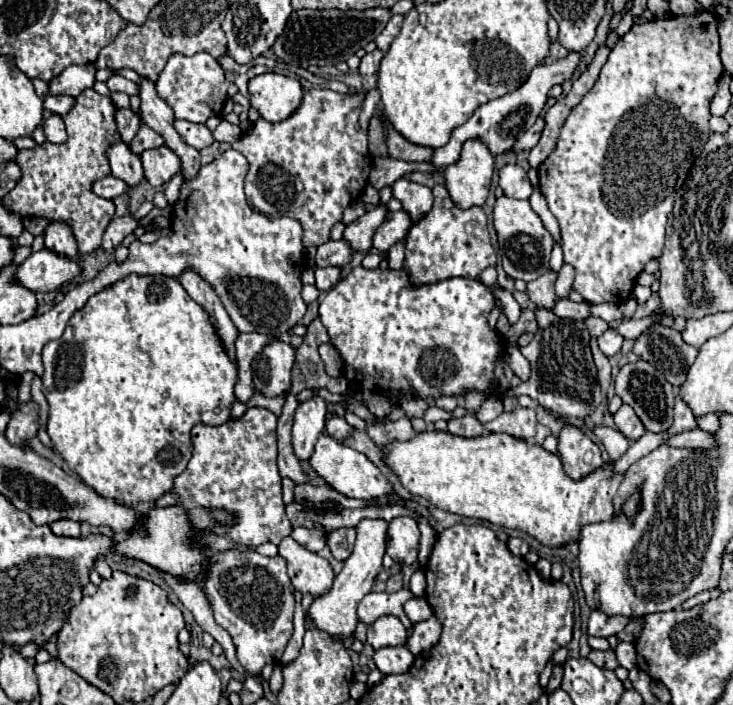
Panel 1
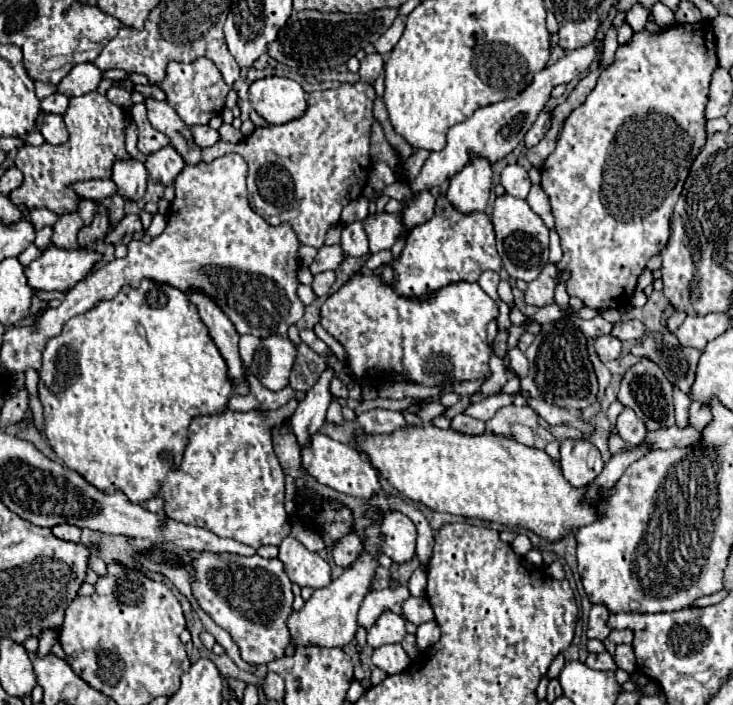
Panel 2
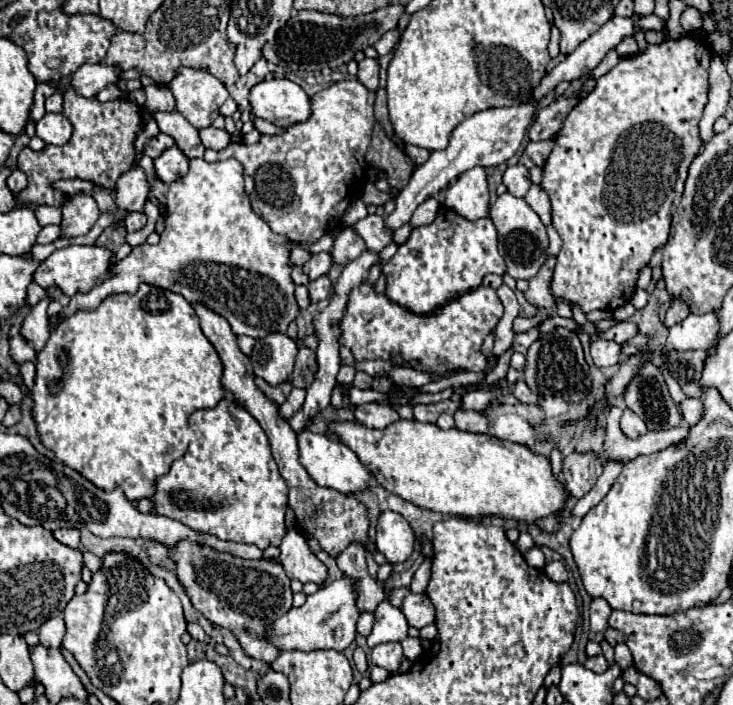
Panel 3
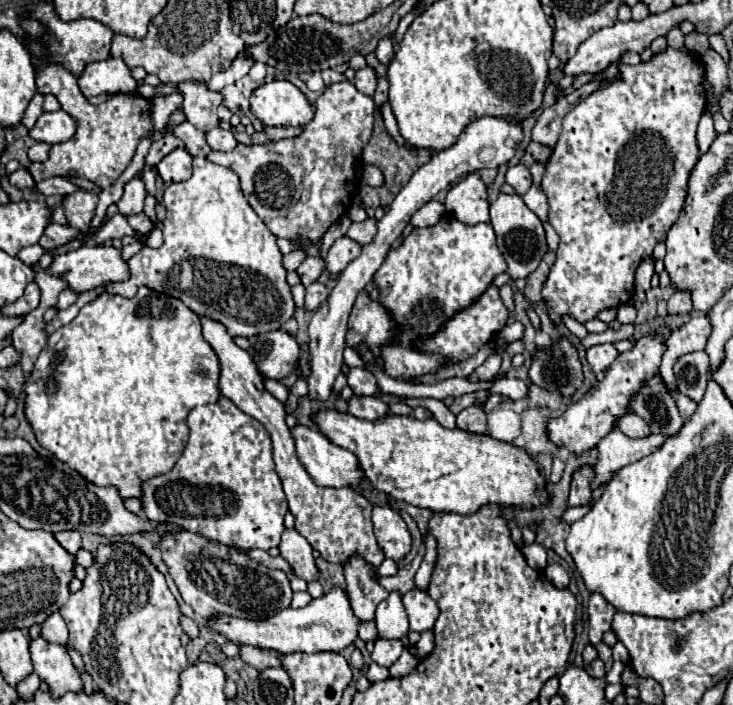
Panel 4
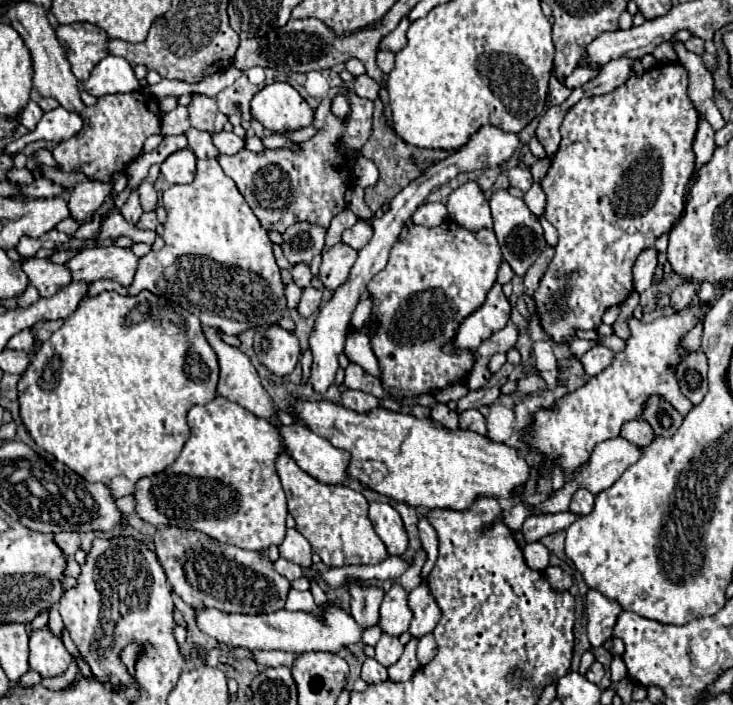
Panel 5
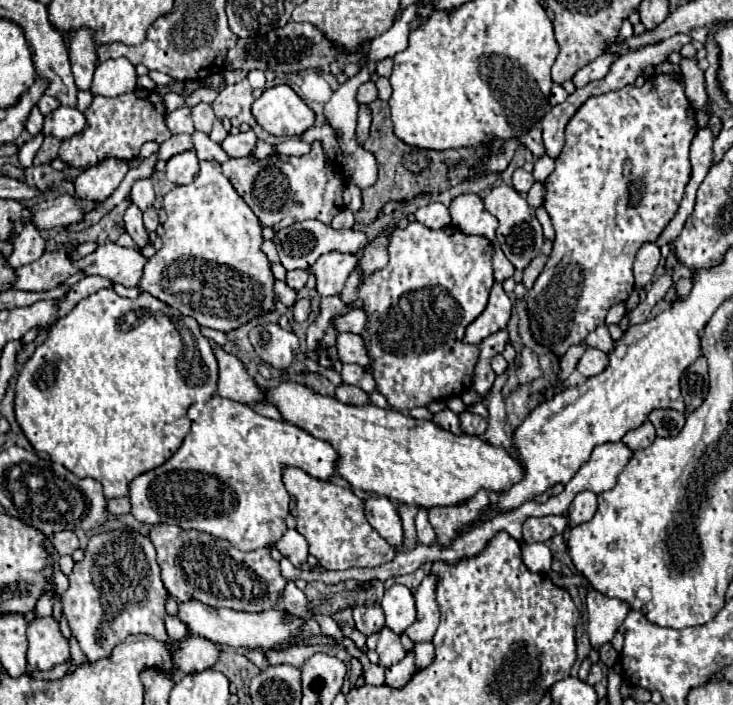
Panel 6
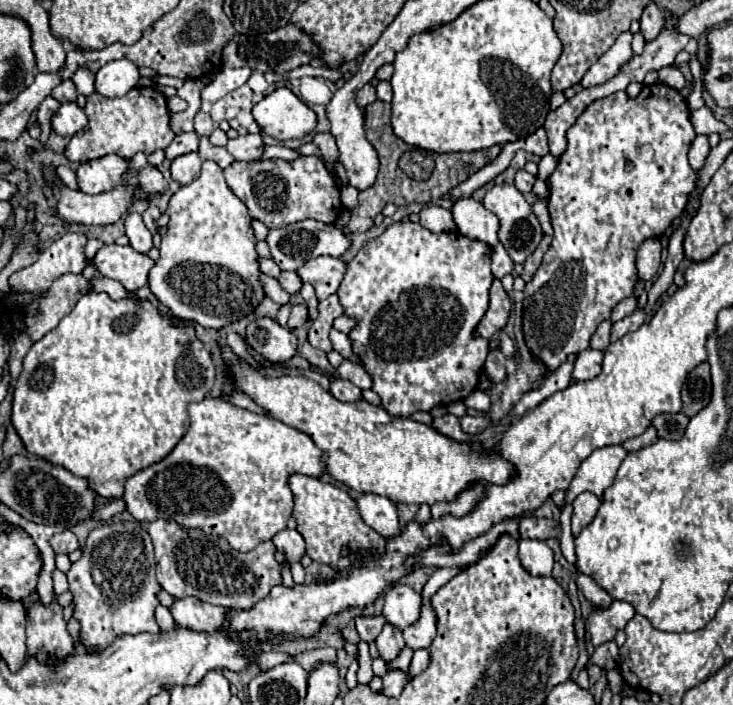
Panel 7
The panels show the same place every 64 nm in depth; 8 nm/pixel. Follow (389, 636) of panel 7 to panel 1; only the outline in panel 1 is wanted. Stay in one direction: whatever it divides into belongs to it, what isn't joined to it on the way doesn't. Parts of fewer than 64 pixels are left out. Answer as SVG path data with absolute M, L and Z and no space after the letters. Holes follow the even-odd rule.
M396 646L396 648L380 648L374 654L374 662L382 674L404 674L410 670L414 654L408 652L406 646Z

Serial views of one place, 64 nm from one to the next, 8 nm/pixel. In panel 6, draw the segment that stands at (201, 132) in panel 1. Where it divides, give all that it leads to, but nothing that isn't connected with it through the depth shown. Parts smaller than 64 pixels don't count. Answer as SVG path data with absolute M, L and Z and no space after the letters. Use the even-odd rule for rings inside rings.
M253 129L248 130L248 132L240 132L238 136L234 136L234 134L228 134L222 142L220 142L220 146L222 146L222 150L228 154L228 156L248 156L248 154L252 154L252 150L254 150L254 144L256 144L256 134Z

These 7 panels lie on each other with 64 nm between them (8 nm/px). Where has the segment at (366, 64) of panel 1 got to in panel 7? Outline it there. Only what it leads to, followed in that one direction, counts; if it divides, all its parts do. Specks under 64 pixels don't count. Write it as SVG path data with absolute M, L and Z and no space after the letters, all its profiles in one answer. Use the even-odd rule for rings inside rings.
M366 84L364 88L360 88L358 96L356 96L356 102L360 108L366 108L368 104L372 104L376 100L376 88L372 84Z

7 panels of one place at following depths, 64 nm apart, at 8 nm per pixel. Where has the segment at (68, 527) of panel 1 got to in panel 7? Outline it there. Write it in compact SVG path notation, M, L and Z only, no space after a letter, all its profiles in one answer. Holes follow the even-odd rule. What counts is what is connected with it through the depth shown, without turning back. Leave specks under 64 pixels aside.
M64 530L60 534L54 534L50 544L52 544L56 554L70 554L70 552L74 552L78 548L78 538L70 530Z

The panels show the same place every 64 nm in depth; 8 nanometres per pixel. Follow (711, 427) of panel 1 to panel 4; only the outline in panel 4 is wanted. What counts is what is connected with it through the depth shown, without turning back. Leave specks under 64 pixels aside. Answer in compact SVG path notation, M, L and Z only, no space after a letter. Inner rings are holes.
M674 392L672 394L674 396L674 400L676 400L676 404L678 404L678 410L680 410L680 416L684 418L684 420L688 420L692 414L694 414L694 410L696 410L696 402L694 400L690 400L688 396L684 396L684 394L680 394L680 392Z

